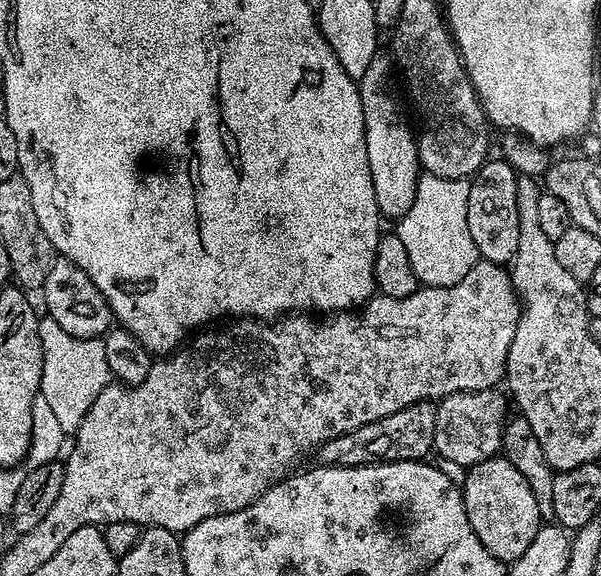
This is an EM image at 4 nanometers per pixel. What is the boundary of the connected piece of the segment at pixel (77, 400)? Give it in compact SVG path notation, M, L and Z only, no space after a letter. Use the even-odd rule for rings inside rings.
M49 317L39 318L38 332L44 349L44 373L40 395L52 405L63 431L77 432L88 409L92 409L92 401L100 397L100 393L112 379L105 356L105 345L101 338L72 337L72 333L64 333L64 329L60 329L60 325L56 325L56 321Z

